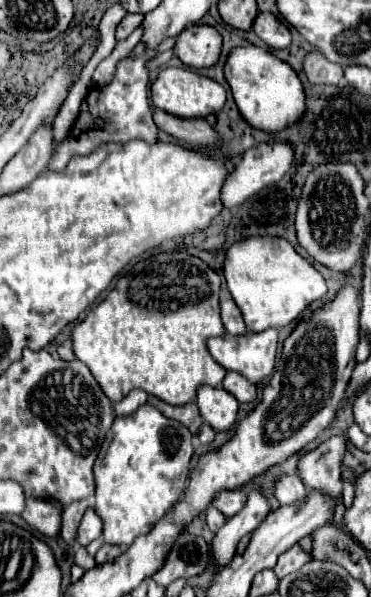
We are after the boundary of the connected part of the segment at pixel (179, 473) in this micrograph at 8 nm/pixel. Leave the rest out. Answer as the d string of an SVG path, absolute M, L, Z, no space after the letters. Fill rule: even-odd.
M148 403L138 407L132 415L116 417L110 433L112 439L94 467L94 509L104 521L104 541L128 547L136 537L146 535L180 499L188 481L190 459L194 455L192 433Z

